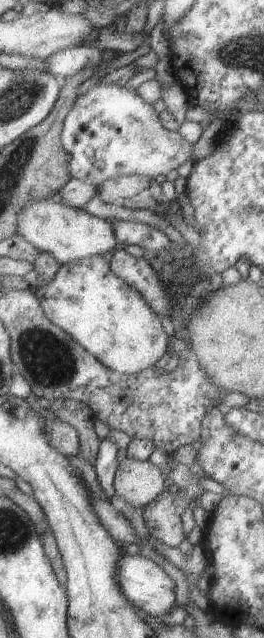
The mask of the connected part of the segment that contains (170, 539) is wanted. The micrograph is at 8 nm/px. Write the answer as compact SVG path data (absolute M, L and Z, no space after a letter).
M174 488L141 506L144 526L152 539L176 548L186 538L180 515L191 507L191 499Z

